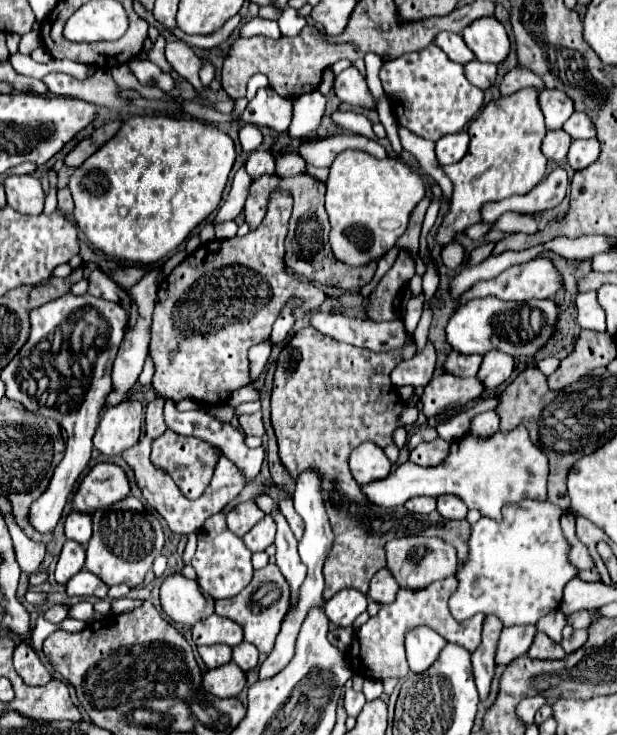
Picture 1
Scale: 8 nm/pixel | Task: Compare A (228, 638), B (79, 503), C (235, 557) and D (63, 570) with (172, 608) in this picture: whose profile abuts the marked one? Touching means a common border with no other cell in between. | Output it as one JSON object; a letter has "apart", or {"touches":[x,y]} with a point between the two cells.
{"A":{"touches":[202,619]},"B":"apart","C":{"touches":[204,592]},"D":"apart"}

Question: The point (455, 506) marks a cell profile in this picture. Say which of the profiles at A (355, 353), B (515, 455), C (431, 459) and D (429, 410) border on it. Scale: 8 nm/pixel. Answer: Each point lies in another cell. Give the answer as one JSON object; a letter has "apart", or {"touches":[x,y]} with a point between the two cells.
{"A":{"touches":[447,517]},"B":{"touches":[455,495]},"C":"apart","D":"apart"}

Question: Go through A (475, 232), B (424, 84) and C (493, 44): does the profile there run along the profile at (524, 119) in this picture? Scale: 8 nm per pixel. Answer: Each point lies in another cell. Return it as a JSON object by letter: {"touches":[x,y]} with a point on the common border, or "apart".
{"A":{"touches":[471,225]},"B":{"touches":[474,116]},"C":"apart"}

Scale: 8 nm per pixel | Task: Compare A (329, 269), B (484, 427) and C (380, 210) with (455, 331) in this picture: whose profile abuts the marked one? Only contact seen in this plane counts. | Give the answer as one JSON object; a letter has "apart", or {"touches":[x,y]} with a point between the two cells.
{"A":"apart","B":"apart","C":"apart"}

